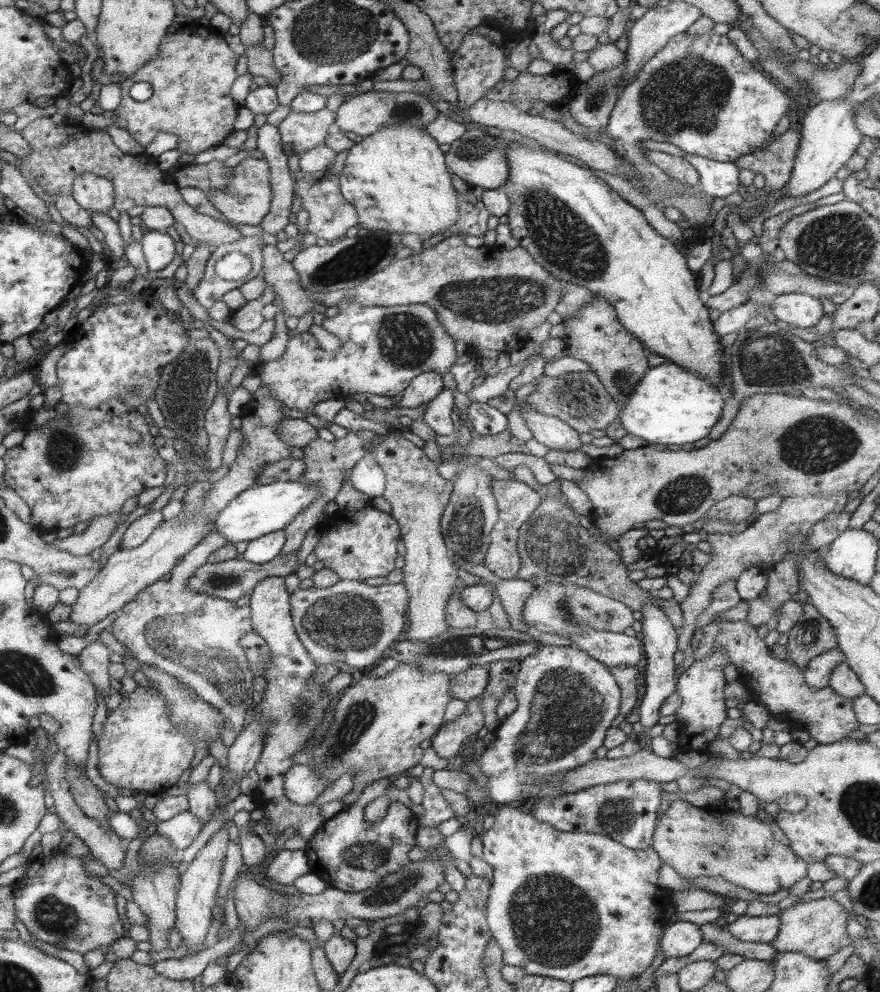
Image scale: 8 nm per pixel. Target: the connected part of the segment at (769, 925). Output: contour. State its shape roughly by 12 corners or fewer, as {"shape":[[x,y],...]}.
{"shape":[[735,916],[725,930],[741,942],[771,944],[779,916]]}

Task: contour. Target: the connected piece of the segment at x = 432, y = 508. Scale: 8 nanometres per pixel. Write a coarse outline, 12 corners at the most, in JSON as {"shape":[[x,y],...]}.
{"shape":[[399,434],[371,456],[403,528],[409,628],[423,644],[449,630],[457,570],[437,532],[451,482]]}

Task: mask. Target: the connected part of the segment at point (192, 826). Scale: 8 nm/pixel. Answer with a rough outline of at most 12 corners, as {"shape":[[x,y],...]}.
{"shape":[[191,810],[157,822],[157,834],[179,854],[191,846],[203,820]]}

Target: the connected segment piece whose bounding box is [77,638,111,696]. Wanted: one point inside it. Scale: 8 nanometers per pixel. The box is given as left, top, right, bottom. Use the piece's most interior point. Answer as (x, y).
(94, 659)

